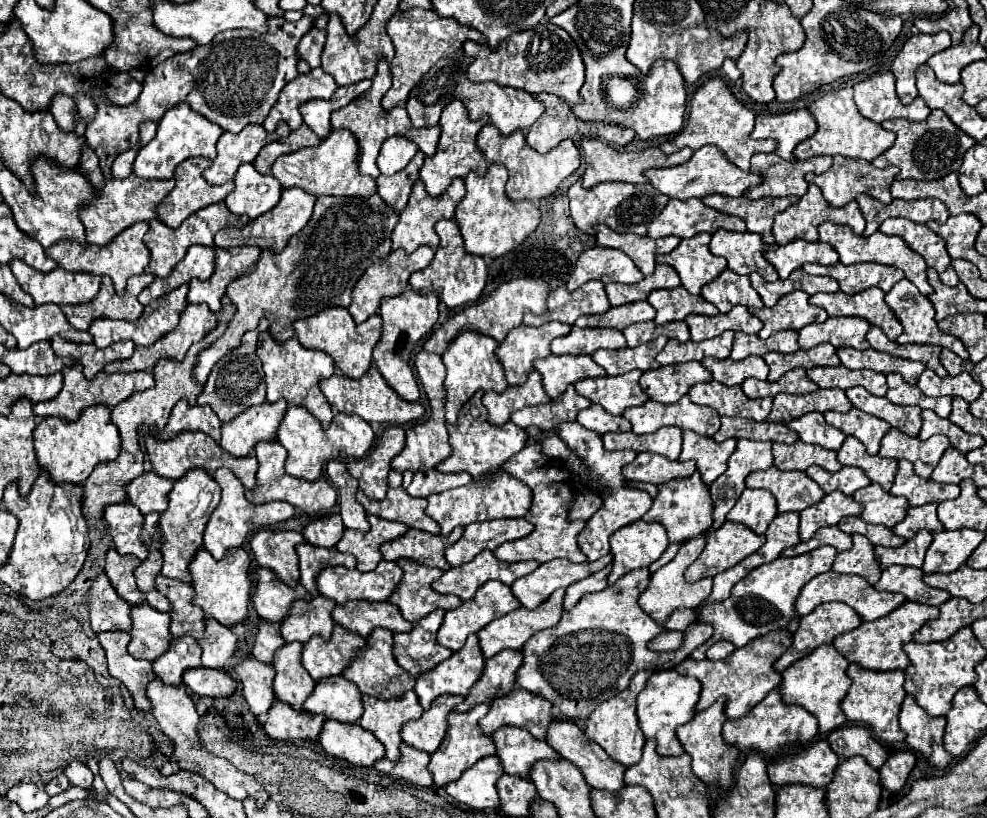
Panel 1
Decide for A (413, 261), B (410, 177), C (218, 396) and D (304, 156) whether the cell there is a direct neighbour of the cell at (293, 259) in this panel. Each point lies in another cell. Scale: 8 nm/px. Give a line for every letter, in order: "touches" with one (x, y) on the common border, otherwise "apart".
A: touches (361, 276)
B: touches (386, 202)
C: touches (228, 351)
D: touches (346, 195)

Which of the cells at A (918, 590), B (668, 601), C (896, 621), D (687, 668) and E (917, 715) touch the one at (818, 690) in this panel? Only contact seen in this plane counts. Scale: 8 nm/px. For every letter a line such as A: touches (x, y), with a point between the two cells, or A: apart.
A: apart
B: apart
C: touches (840, 654)
D: touches (781, 680)
E: apart

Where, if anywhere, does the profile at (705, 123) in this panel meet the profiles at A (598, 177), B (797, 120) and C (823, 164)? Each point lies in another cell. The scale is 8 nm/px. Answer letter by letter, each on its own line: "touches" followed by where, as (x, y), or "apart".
A: touches (676, 151)
B: touches (762, 138)
C: touches (759, 152)

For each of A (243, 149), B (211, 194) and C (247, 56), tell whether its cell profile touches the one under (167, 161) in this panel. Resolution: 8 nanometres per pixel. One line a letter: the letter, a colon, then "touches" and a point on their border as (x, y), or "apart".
A: touches (215, 146)
B: touches (189, 158)
C: touches (196, 112)

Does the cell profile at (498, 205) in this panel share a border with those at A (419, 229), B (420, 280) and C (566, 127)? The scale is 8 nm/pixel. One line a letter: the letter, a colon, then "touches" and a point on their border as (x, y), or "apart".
A: touches (461, 198)
B: touches (463, 240)
C: apart

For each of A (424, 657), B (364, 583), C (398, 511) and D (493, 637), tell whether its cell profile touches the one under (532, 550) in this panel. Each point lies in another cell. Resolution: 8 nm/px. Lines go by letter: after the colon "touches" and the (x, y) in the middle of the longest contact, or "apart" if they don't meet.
A: apart
B: apart
C: apart
D: apart

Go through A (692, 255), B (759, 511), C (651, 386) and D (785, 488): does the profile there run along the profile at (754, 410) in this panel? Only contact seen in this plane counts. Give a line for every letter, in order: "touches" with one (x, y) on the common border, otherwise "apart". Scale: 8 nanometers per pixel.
A: apart
B: apart
C: touches (696, 383)
D: apart

